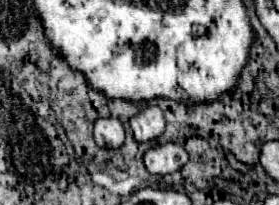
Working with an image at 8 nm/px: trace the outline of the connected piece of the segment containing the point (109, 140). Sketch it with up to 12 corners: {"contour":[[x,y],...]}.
{"contour":[[98,118],[94,140],[100,148],[116,150],[124,144],[118,118]]}

